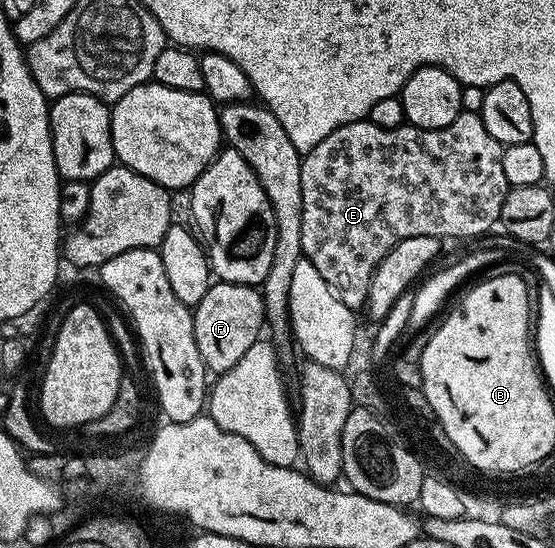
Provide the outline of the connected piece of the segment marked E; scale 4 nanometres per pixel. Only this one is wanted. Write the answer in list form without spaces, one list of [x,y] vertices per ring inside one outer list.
[[[461,112],[457,115],[457,119],[453,119],[453,123],[449,123],[449,127],[440,129],[418,129],[416,125],[406,123],[390,129],[389,127],[377,127],[370,119],[345,123],[341,127],[337,127],[337,131],[325,135],[325,139],[321,139],[321,143],[317,143],[317,147],[313,147],[313,151],[302,154],[301,247],[303,248],[303,257],[309,263],[313,263],[313,267],[317,267],[321,279],[325,279],[325,283],[329,283],[333,295],[337,295],[337,299],[341,299],[341,303],[345,303],[345,307],[349,307],[353,311],[362,310],[367,299],[373,271],[379,266],[381,259],[385,259],[385,255],[389,255],[389,251],[393,247],[397,247],[397,243],[401,243],[401,239],[413,239],[417,235],[429,235],[440,239],[446,239],[446,237],[479,239],[484,234],[490,234],[496,228],[501,215],[501,203],[505,203],[505,195],[509,188],[505,179],[505,170],[501,164],[504,148],[504,145],[497,143],[497,139],[493,139],[493,135],[489,135],[489,131],[485,131],[485,123],[481,123],[478,113]]]

